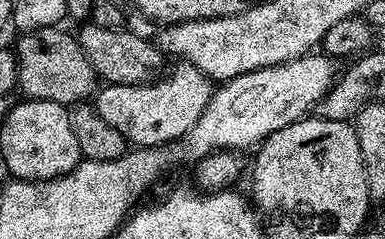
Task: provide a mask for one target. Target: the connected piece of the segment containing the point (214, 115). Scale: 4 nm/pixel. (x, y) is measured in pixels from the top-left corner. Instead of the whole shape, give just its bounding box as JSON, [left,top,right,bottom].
[179,51,338,163]

